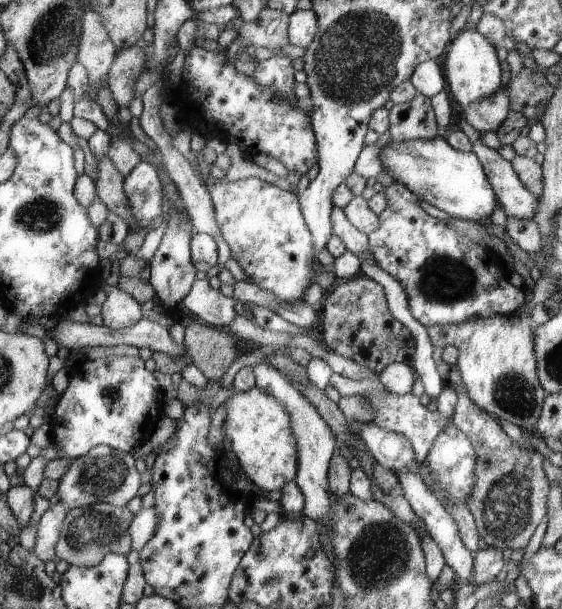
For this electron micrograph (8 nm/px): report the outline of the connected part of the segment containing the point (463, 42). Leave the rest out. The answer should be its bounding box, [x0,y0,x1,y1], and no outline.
[444,28,502,106]

